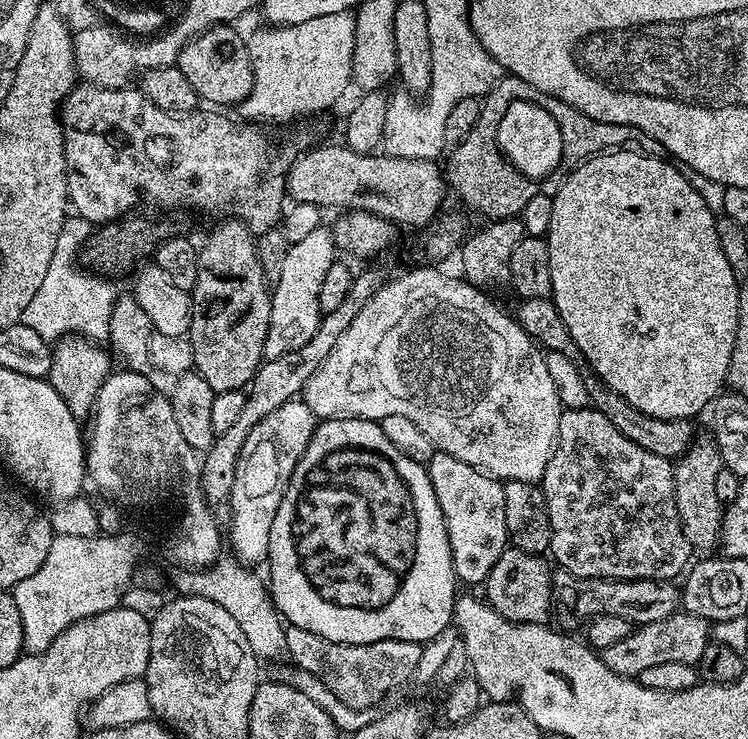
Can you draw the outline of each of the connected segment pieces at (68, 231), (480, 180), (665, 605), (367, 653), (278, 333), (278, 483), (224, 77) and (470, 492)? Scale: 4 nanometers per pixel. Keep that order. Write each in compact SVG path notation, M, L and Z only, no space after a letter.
M73 215L65 220L62 234L58 234L58 246L54 246L54 258L42 286L30 298L24 311L23 323L34 330L43 340L59 342L65 338L83 338L93 342L104 342L110 334L110 318L114 314L117 289L112 289L113 281L84 266L78 259L82 245L93 235L93 225L80 216Z
M508 74L500 80L494 90L490 90L488 95L483 97L478 114L478 122L474 122L474 130L466 134L466 138L461 144L455 145L451 149L452 157L446 164L446 180L460 196L488 196L488 212L492 218L516 218L521 215L526 206L526 194L522 192L522 178L518 178L510 168L502 166L500 156L494 152L492 146L492 130L496 130L496 124L500 124L500 116L510 106L512 100L516 98L534 98L540 100L540 104L534 104L542 108L550 120L554 122L556 130L560 128L562 138L564 138L564 173L569 175L585 160L591 156L598 156L602 152L637 152L643 156L665 155L662 142L658 138L650 138L646 130L638 130L638 126L622 126L621 124L611 124L610 122L598 122L586 114L582 114L574 106L530 86L530 82L522 82L517 76Z
M563 570L553 571L552 574L554 620L557 620L557 625L568 630L572 630L575 624L580 624L583 620L594 619L595 616L617 616L620 620L629 620L629 625L632 626L658 622L662 618L670 618L670 614L681 607L680 594L681 589L666 580L582 578Z
M291 626L285 627L284 633L287 659L297 668L306 670L306 674L314 674L318 682L334 690L334 694L351 708L376 708L379 700L388 697L390 690L404 688L424 649L418 642L405 640L379 640L369 644L330 642L330 638L322 638L322 634Z
M324 226L313 230L309 236L302 238L302 242L288 245L286 263L271 289L270 330L266 334L264 347L267 359L273 360L282 354L290 354L290 350L298 350L298 346L306 346L306 342L314 338L314 330L318 330L322 315L318 294L322 290L326 270L330 270L330 266L337 263L337 260L336 242L332 239L331 231Z
M297 398L278 406L246 438L242 454L238 458L238 474L234 474L234 490L230 501L232 508L232 548L244 562L268 559L270 526L274 526L274 514L282 502L282 494L294 474L294 466L302 458L310 438L314 434L318 417Z
M220 22L214 28L207 28L196 34L192 41L185 43L178 52L178 67L186 74L190 86L194 86L201 101L209 100L209 105L232 104L239 106L250 94L254 86L254 74L250 66L250 54L245 37L235 32L235 27Z
M439 450L433 451L426 467L434 494L438 494L438 504L442 506L456 579L461 585L483 585L490 570L494 570L494 562L498 562L505 548L509 547L504 485L487 472L479 472L474 466L462 462L462 458L454 458L454 454Z

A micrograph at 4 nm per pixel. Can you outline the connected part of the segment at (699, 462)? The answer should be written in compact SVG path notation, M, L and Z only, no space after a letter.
M697 439L683 456L675 461L672 477L674 478L674 498L678 506L678 518L682 534L692 544L693 549L715 549L720 543L720 527L724 521L725 505L720 503L716 492L716 480L718 470L725 468L724 459L720 457L720 451L715 439Z

